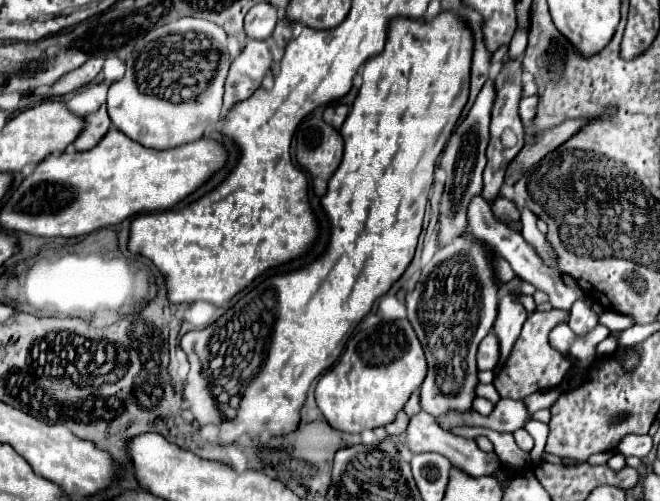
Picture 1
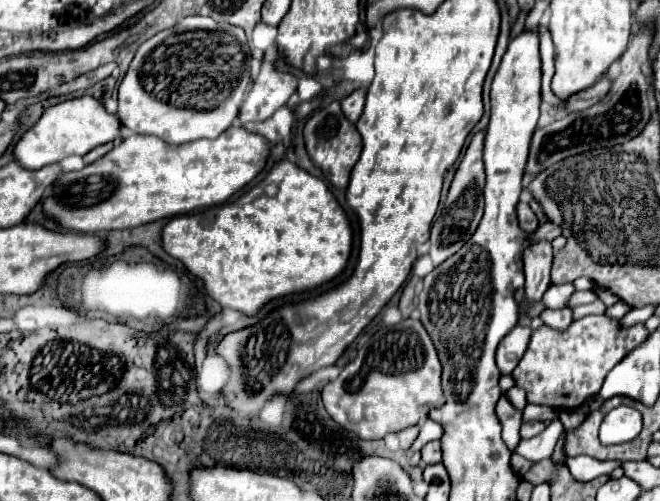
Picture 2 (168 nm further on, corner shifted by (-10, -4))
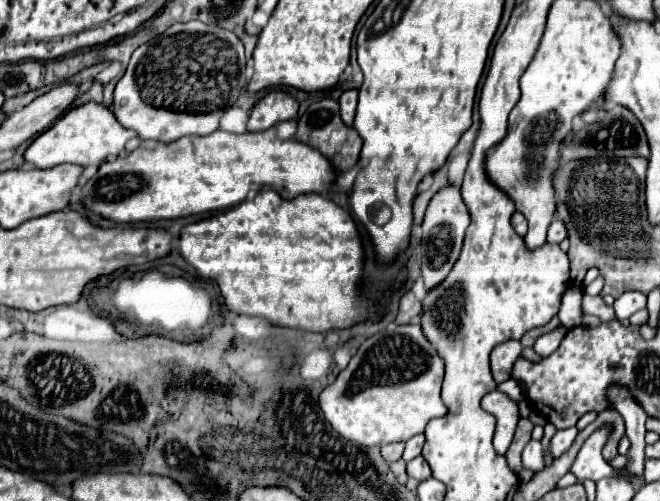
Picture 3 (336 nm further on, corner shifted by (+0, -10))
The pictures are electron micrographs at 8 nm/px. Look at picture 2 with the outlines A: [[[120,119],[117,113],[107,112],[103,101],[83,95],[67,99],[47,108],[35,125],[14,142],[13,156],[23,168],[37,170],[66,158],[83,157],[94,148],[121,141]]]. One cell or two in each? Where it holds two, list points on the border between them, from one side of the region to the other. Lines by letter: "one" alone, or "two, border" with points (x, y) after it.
A: one

